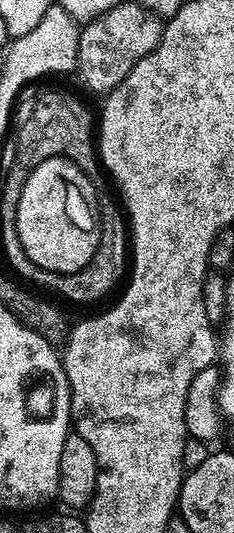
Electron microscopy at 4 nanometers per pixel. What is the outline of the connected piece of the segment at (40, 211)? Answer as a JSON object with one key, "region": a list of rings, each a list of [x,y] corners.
{"region":[[[61,157],[40,161],[24,181],[16,209],[16,229],[24,253],[40,269],[70,276],[92,261],[98,247],[99,221],[82,192],[84,176],[75,163]]]}

